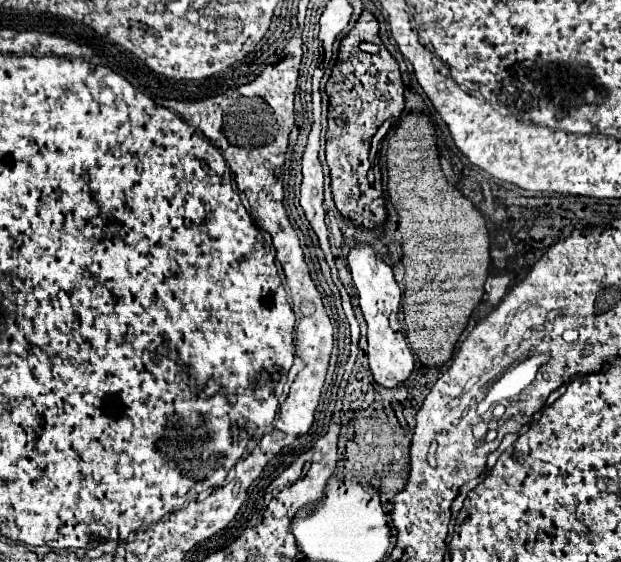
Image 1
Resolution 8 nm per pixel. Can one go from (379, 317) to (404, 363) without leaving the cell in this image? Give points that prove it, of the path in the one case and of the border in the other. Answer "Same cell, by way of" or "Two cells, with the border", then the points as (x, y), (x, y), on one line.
Same cell, by way of (388, 341)

